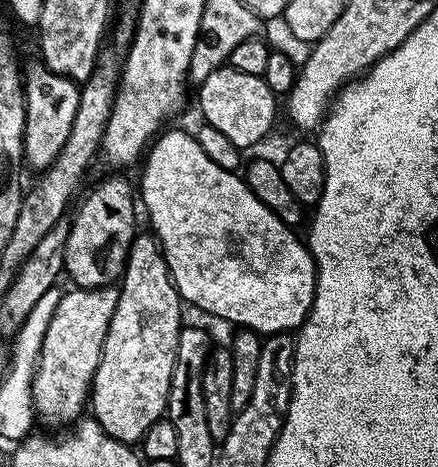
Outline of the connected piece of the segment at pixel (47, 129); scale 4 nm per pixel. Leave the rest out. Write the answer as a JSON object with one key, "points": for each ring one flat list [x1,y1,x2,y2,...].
{"points":[[36,61,29,71,27,68,24,79,24,158,29,168,48,168,54,157,62,153,62,145,66,145,66,137,70,137,70,128,74,125,74,116,78,114,79,100,80,87,74,80,56,75,40,61]]}

